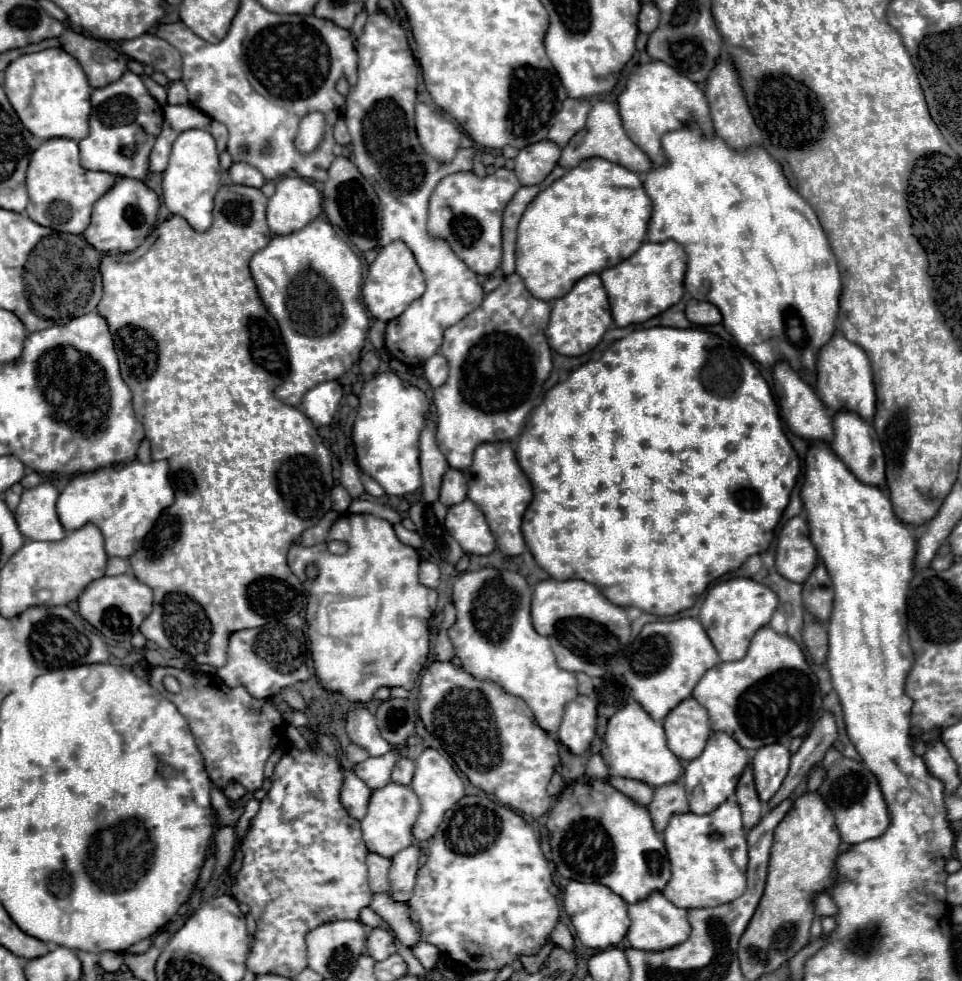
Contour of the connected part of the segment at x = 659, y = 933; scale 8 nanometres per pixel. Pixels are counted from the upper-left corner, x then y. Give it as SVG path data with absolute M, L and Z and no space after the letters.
M651 892L645 900L629 904L631 926L627 932L627 940L631 948L639 950L665 950L685 942L689 938L691 926L687 922L687 909L673 906L661 892Z

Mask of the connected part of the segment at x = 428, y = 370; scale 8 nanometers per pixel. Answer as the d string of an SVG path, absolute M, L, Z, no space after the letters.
M433 354L433 356L423 364L423 370L425 370L425 378L427 378L427 382L435 388L435 386L441 386L441 384L447 380L449 364L447 364L445 356L441 356L441 354Z

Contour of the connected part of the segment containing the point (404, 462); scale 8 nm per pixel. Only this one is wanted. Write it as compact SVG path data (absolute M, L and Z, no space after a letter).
M395 372L375 374L359 394L359 410L351 432L355 460L391 496L403 496L421 486L419 430L423 430L423 414L427 408L429 400L425 392L417 386L403 386L403 380Z

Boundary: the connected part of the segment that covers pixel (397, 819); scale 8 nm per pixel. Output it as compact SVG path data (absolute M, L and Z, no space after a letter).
M389 782L387 786L373 790L369 800L369 810L361 820L361 830L367 850L385 858L393 858L397 852L405 850L413 842L411 826L417 820L417 814L419 814L419 800L409 786L399 786L395 782Z

